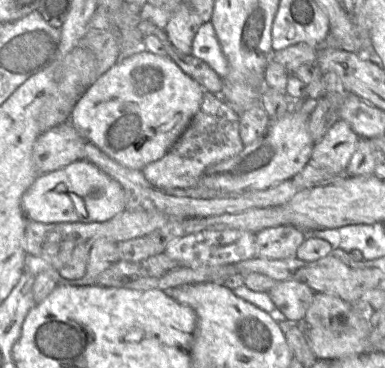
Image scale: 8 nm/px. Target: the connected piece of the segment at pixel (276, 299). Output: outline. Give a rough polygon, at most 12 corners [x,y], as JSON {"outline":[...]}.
{"outline":[[296,280],[267,293],[277,315],[303,322],[315,294]]}

